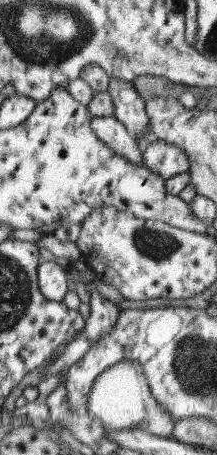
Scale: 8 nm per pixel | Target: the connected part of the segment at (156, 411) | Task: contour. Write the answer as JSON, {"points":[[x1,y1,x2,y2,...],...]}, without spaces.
{"points":[[122,361,103,372,93,385,89,395,88,413,103,422,106,431,140,429,152,437,159,436,171,439,176,427,174,419,155,401,143,368,138,362]]}

